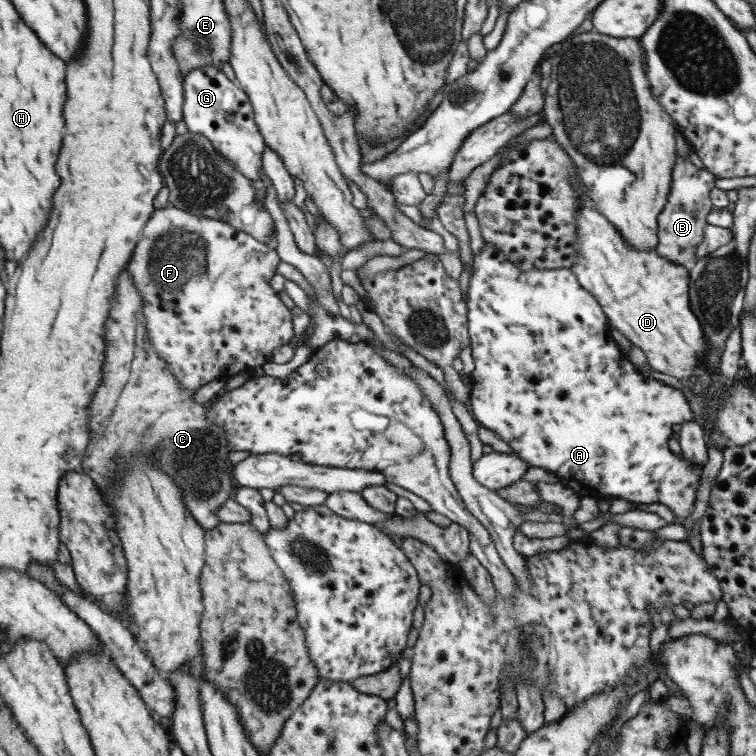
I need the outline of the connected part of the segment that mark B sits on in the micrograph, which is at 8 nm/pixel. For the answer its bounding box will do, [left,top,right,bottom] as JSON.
[656,154,716,265]

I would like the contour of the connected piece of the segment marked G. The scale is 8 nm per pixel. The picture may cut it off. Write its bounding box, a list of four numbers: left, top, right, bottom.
[183,65,268,207]

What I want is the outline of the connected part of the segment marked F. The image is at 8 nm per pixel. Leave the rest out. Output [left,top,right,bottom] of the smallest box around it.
[128,204,294,392]

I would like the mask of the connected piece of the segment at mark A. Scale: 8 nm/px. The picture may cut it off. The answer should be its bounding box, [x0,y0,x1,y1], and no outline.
[467,242,703,525]

